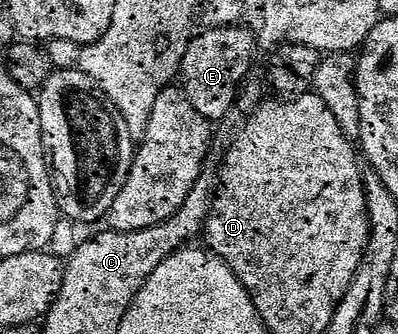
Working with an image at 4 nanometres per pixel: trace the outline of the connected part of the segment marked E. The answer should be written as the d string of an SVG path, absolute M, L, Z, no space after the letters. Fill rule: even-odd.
M242 24L211 25L203 29L199 34L197 31L186 44L180 67L180 85L200 116L208 120L222 120L233 106L240 87L245 83L242 81L254 62L256 34L253 29L245 30Z

